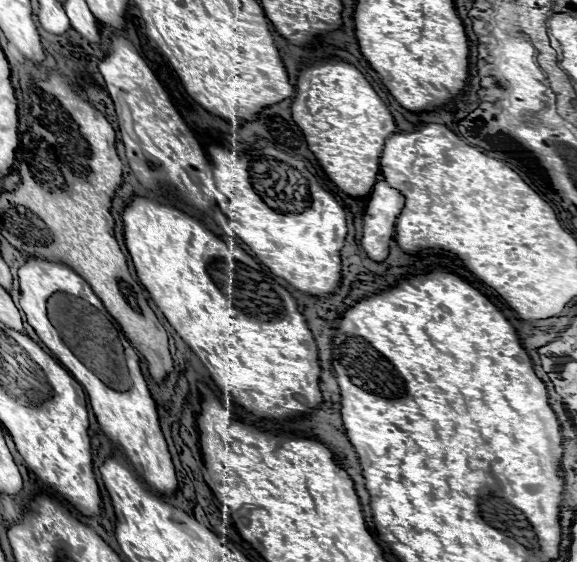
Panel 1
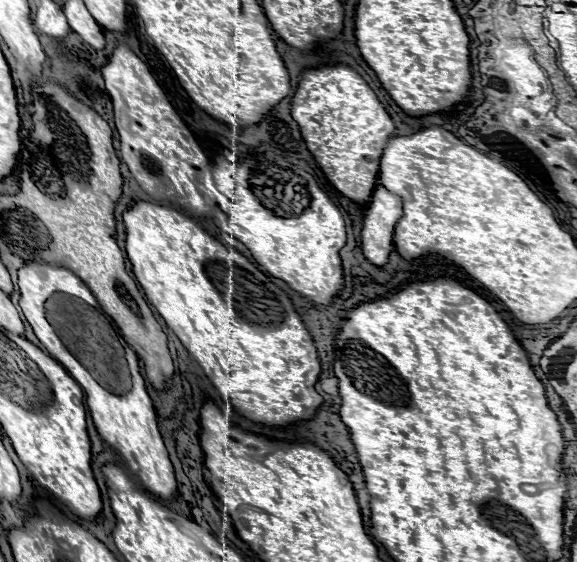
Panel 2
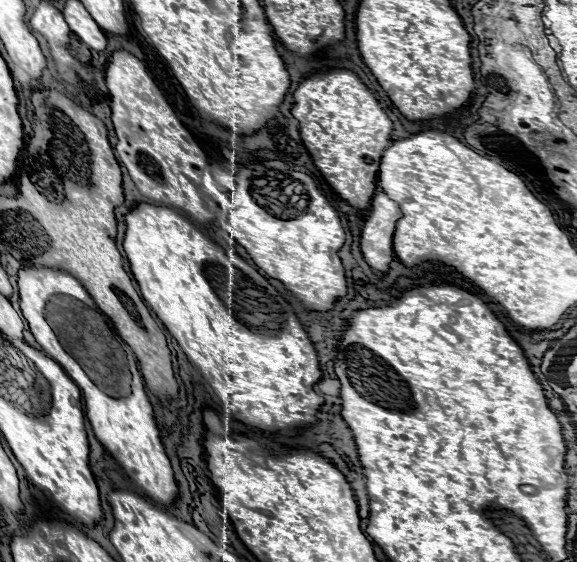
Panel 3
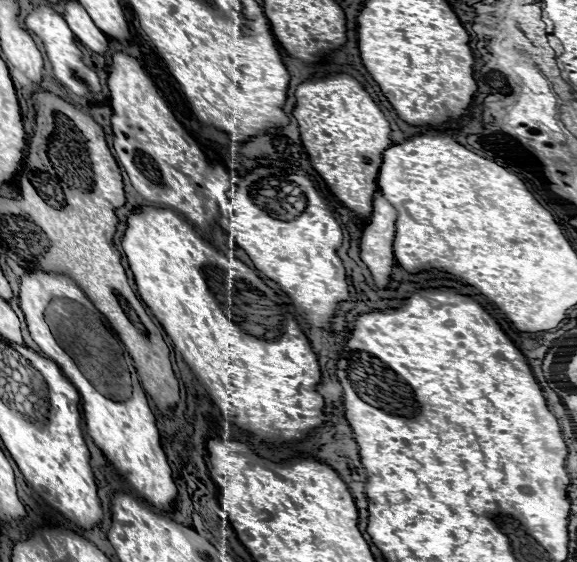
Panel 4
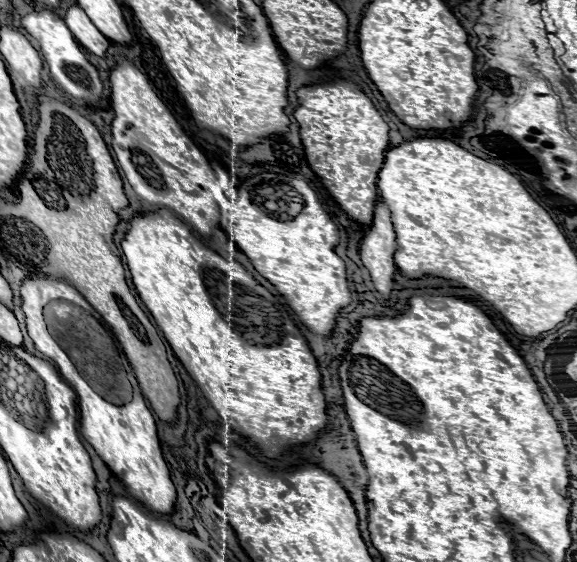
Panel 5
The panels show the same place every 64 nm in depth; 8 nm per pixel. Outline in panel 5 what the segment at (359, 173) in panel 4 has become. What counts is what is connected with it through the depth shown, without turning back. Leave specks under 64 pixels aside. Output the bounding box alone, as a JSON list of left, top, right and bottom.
[294,80,390,226]

